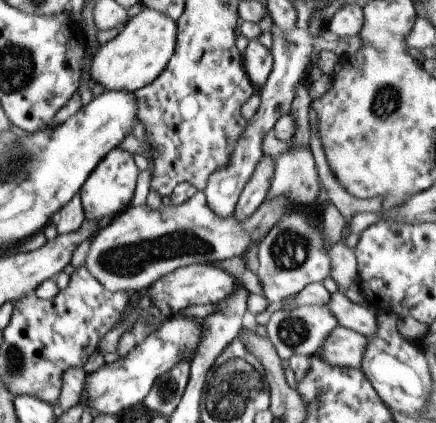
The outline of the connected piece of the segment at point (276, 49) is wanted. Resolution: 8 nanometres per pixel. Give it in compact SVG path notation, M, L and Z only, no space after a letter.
M273 24L270 33L272 35L271 41L273 41L269 50L272 57L272 68L269 77L265 80L263 87L260 88L258 96L261 103L259 108L255 115L246 122L242 136L239 136L239 140L235 142L233 150L231 150L229 162L223 168L219 168L207 176L207 182L205 182L205 188L202 191L209 210L219 218L232 217L235 202L237 202L245 182L251 178L259 158L263 156L261 143L264 136L281 116L289 113L295 84L302 81L307 74L311 52L319 48L320 51L333 52L337 58L348 57L352 56L362 44L362 38L359 35L339 38L326 28L321 29L318 36L313 37L306 30L294 27L289 31L281 31Z

